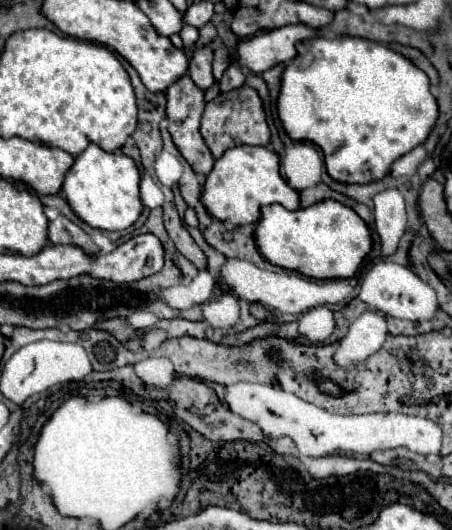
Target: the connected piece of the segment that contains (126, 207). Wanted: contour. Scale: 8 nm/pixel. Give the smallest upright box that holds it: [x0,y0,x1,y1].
[62,144,142,230]

